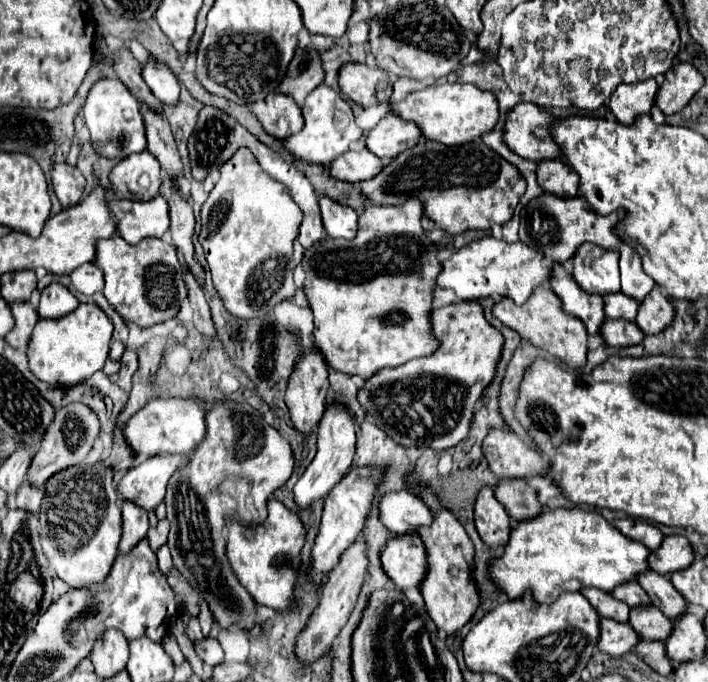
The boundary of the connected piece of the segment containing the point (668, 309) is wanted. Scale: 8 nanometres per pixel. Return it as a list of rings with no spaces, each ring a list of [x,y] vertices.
[[[654,288],[650,296],[646,296],[646,300],[642,300],[638,306],[636,326],[644,334],[658,334],[672,322],[672,318],[674,318],[674,308],[670,300],[658,288]]]

